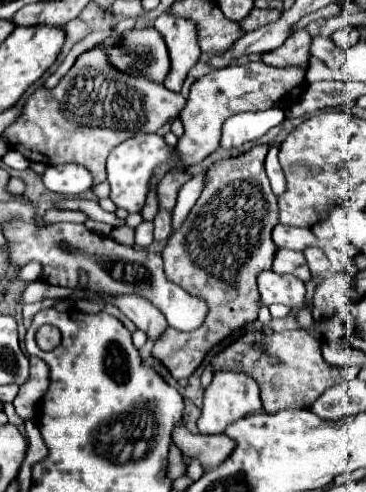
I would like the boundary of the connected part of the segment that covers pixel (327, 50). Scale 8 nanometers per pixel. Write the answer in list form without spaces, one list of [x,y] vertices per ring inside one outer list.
[[[315,37],[311,43],[311,55],[319,57],[329,69],[341,69],[345,59],[347,59],[347,51],[337,47],[331,39],[323,39],[323,37]]]

